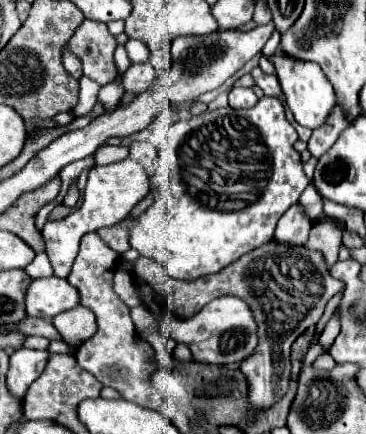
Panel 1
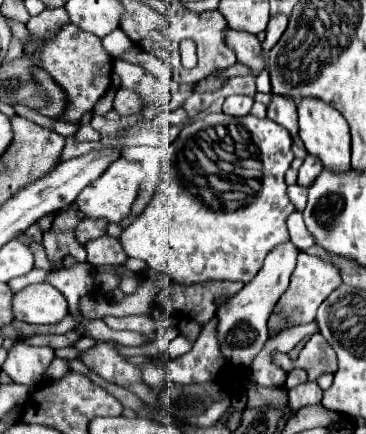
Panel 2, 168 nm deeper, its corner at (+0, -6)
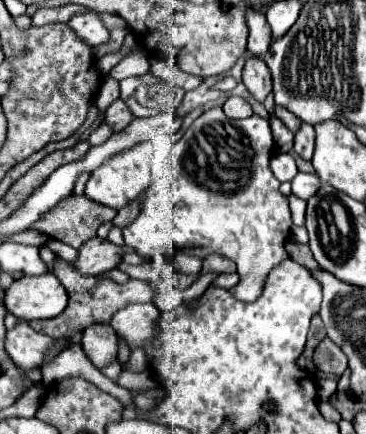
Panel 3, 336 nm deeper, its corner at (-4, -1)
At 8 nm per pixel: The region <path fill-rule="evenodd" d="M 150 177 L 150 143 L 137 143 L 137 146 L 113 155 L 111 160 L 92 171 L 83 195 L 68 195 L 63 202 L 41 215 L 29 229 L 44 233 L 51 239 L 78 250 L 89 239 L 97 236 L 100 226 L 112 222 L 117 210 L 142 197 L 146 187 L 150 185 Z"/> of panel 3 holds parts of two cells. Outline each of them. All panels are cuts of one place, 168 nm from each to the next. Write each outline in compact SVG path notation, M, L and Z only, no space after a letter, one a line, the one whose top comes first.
M137 143L137 146L113 155L103 166L91 172L85 185L87 199L101 203L114 210L123 209L128 203L142 197L150 185L150 143Z
M70 194L52 210L48 210L47 213L41 215L40 219L37 219L29 229L44 233L44 235L47 235L51 239L60 241L78 250L78 248L88 242L89 239L97 236L97 231L100 226L112 222L115 215L117 215L117 210L87 199L86 194Z

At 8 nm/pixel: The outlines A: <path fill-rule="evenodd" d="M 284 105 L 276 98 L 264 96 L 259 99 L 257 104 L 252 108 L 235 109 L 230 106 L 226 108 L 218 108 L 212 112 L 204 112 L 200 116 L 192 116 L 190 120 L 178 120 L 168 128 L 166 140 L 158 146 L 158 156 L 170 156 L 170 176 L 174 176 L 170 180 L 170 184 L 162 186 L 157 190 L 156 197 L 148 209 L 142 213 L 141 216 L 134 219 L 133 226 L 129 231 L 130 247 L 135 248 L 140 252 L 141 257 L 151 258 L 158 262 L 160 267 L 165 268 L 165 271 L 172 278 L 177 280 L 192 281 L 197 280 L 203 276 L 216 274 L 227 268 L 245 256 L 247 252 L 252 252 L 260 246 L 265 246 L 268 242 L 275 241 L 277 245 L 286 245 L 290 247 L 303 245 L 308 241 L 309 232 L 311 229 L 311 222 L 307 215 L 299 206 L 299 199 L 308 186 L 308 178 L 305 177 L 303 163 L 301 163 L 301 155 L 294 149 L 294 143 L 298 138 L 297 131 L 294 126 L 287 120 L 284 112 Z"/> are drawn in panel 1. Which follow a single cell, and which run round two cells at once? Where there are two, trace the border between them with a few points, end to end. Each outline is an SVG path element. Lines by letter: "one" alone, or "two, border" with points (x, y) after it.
A: two, border (297, 202), (277, 221), (272, 235), (273, 240)

